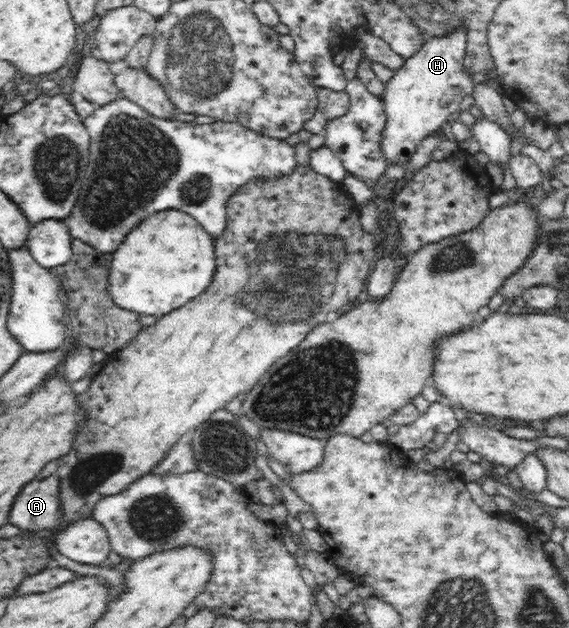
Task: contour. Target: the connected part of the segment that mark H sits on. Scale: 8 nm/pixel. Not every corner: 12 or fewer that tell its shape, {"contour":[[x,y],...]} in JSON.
{"contour":[[463,27],[385,84],[380,151],[408,162],[471,99]]}

